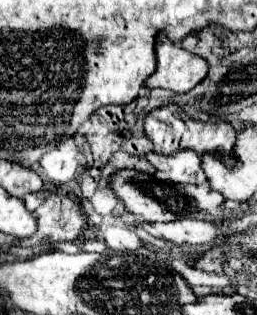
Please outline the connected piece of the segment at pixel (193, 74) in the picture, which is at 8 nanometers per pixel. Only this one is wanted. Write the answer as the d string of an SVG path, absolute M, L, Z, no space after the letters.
M163 31L155 37L155 57L157 69L145 81L145 85L151 89L161 87L175 93L185 93L201 83L207 75L207 61L173 45Z

